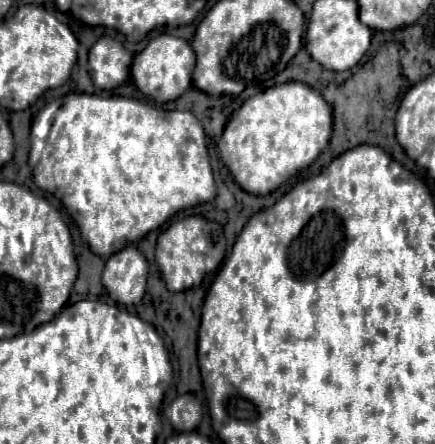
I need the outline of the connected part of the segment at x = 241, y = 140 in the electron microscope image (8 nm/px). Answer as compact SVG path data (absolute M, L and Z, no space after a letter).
M288 81L246 99L226 123L218 149L222 161L244 191L268 195L284 185L294 173L310 167L326 149L330 135L332 107L306 83Z

